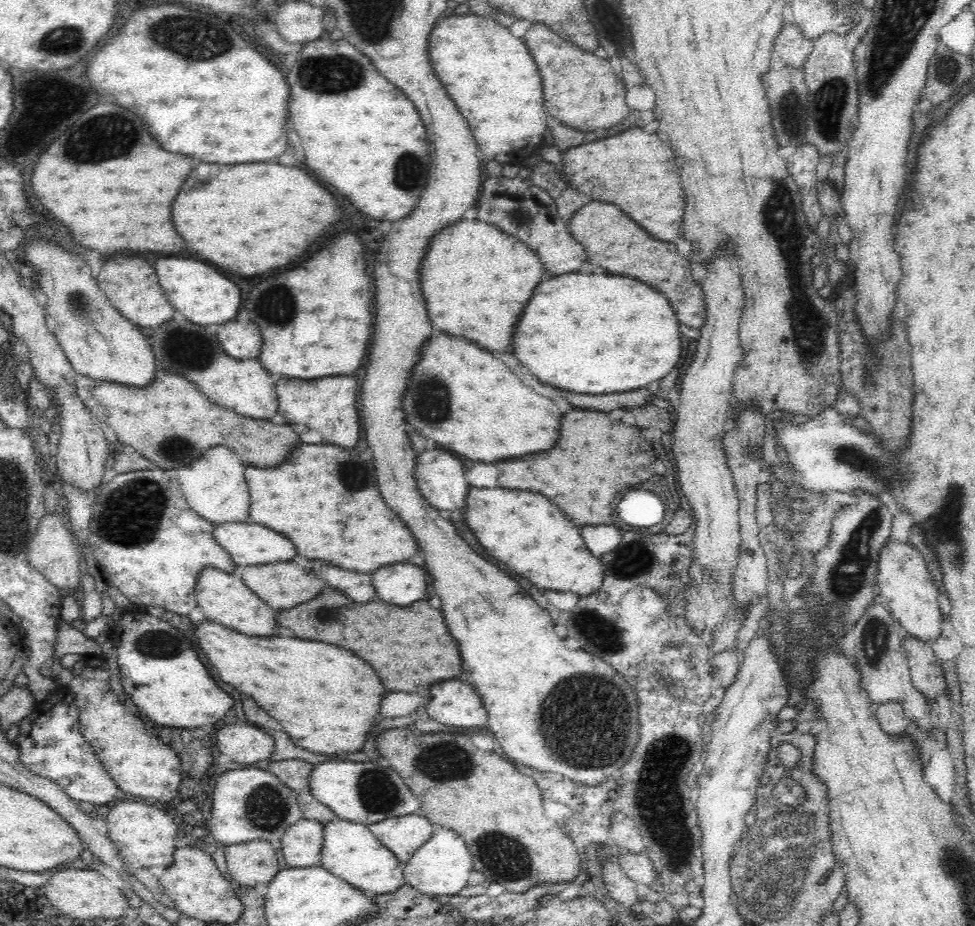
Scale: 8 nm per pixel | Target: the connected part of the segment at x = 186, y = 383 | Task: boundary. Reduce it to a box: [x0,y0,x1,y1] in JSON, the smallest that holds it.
[75,370,298,474]

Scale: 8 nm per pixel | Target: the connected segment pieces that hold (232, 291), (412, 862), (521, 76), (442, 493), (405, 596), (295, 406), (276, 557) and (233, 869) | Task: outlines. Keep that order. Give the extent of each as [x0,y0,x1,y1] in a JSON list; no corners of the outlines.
[[154,258,240,326],[402,826,474,896],[430,14,546,162],[414,450,468,511],[372,562,426,606],[275,376,358,448],[212,522,296,565],[223,839,279,889]]

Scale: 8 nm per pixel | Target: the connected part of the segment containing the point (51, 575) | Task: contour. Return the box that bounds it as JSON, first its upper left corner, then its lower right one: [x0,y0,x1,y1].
[27,512,82,593]

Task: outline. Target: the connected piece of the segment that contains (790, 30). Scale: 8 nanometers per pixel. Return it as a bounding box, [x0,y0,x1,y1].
[774,22,814,71]

